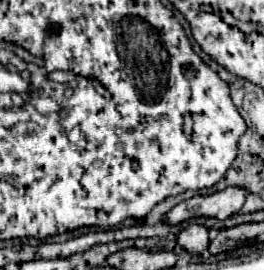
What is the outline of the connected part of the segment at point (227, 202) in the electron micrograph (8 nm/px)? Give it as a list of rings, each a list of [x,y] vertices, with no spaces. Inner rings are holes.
[[[226,187],[224,191],[216,191],[212,195],[198,195],[198,197],[186,199],[168,213],[168,223],[176,225],[192,217],[228,219],[230,215],[242,209],[246,195],[248,191],[244,187]]]

